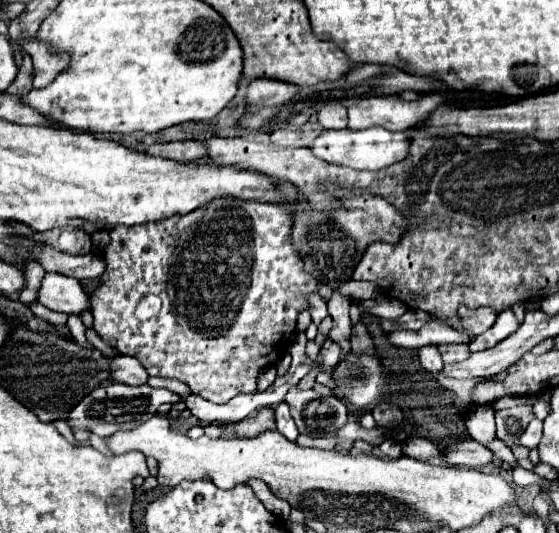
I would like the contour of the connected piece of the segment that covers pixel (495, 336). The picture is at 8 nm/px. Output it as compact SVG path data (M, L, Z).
M505 309L497 315L495 323L481 335L477 335L471 343L469 343L469 349L471 353L475 351L483 351L483 349L489 349L489 347L495 347L501 339L509 337L511 333L515 333L519 327L515 315L513 315L513 309Z

